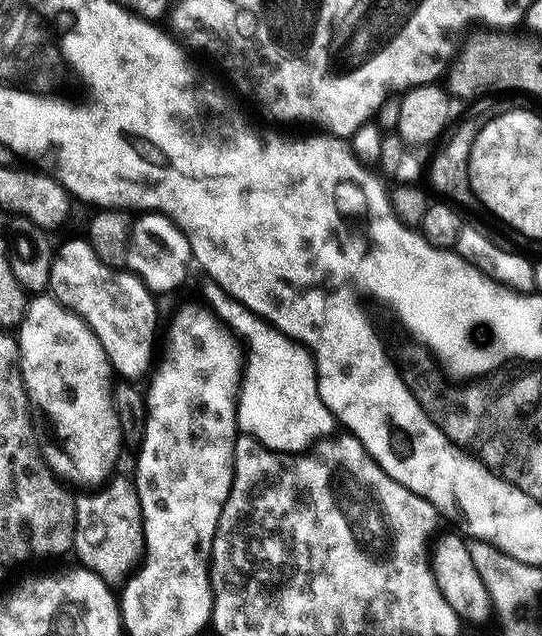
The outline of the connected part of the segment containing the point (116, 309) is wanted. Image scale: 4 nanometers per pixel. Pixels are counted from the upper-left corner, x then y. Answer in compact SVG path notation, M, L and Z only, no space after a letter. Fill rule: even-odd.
M79 235L74 240L67 240L61 246L58 245L51 263L49 290L58 302L82 317L88 327L94 331L116 375L123 379L127 372L131 372L131 368L143 368L148 372L152 369L151 354L157 332L151 328L151 324L159 320L159 313L157 313L154 293L140 277L129 270L111 268L101 262L91 244Z

